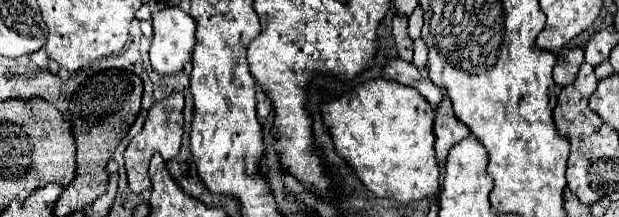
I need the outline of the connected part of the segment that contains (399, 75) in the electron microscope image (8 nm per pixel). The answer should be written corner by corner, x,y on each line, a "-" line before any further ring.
400,57
388,59
388,63
384,65
384,71
382,71
382,73
384,73
384,77
388,77
388,79
394,79
394,81
398,81
398,83
402,83
402,85
414,87
414,89
430,103
430,107
432,107
434,111
436,111
436,105
440,105
440,97
444,97
440,87
432,85
432,81
428,81
426,75
422,75
412,63
402,61

